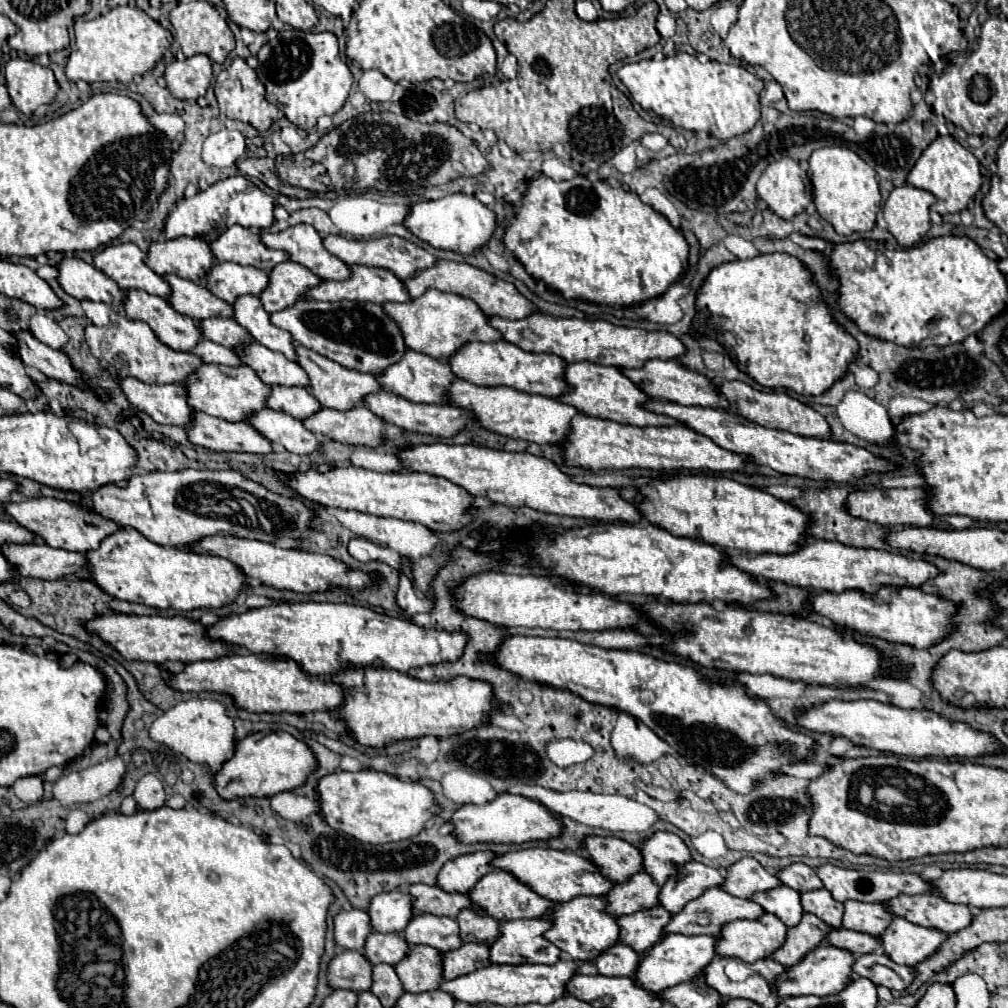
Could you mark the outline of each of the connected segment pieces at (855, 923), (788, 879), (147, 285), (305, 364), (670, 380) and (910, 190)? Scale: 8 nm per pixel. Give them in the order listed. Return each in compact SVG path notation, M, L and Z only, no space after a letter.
M846 901L844 903L844 929L852 929L858 933L880 935L884 933L886 925L890 925L892 917L886 913L882 903L864 903L864 901Z
M792 863L784 869L780 869L776 873L776 877L790 889L804 893L804 891L812 891L812 889L822 889L822 881L818 879L816 871L804 863Z
M112 243L94 253L94 267L116 281L122 291L142 289L158 297L170 295L166 281L162 281L162 277L144 263L144 257L146 253L134 243Z
M296 345L296 363L306 371L308 379L310 379L310 385L308 385L308 391L320 401L322 407L330 407L330 409L350 409L354 405L360 405L362 403L362 397L366 393L374 393L374 391L380 391L382 387L378 385L378 381L368 375L368 373L362 373L362 371L354 371L354 369L346 369L310 349L306 349L304 345Z
M650 359L638 369L620 369L636 387L640 387L648 397L660 399L660 401L674 401L680 405L702 405L702 407L716 407L716 409L728 409L730 403L718 395L712 387L712 381L700 373L694 373L680 365L678 361L662 361L662 359Z
M902 185L890 191L890 197L884 203L884 219L888 231L896 237L898 245L912 247L920 243L930 229L930 205L936 197L930 191Z

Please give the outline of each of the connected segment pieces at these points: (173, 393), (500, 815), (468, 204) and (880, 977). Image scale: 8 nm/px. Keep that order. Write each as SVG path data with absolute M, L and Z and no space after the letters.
M118 377L116 381L134 409L150 415L156 423L184 427L192 417L192 407L186 403L186 387L182 383L148 385L136 377Z
M500 793L494 801L484 805L462 805L452 813L450 823L456 839L462 843L524 843L534 839L552 839L562 831L560 819L552 817L542 803L510 793Z
M452 193L452 195L446 195L436 201L412 203L402 225L414 237L418 237L424 243L430 243L436 249L450 249L450 251L458 251L462 255L470 255L470 253L480 251L484 247L484 243L492 237L494 213L484 203L480 203L478 199L474 199L470 195Z
M878 951L858 957L852 965L852 971L860 977L870 979L874 985L884 985L896 991L904 991L914 979L914 967L898 965Z

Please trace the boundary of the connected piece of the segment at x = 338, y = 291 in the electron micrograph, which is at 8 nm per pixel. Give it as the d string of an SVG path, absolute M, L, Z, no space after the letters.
M350 265L348 279L320 281L316 287L310 287L306 291L306 297L316 301L410 301L410 295L406 293L406 289L402 289L402 281L394 273L364 265Z

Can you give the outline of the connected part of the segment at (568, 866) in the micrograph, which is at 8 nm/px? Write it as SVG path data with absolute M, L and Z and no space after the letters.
M542 847L520 849L520 851L496 855L492 859L492 867L514 875L520 883L530 887L536 895L550 899L550 901L568 901L570 897L578 897L578 895L602 897L608 893L608 889L612 885L598 873L598 869L586 857L574 855L574 853L564 853L564 851L554 851L554 849L542 849Z

